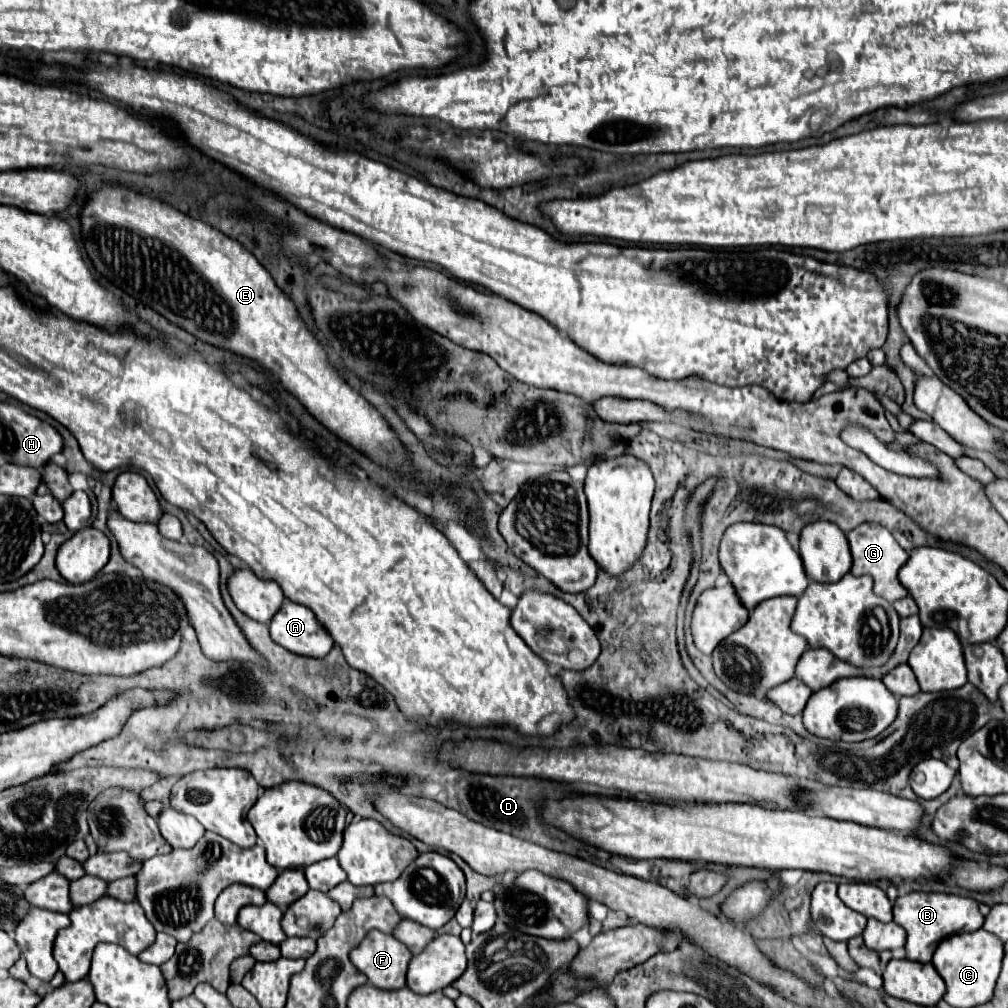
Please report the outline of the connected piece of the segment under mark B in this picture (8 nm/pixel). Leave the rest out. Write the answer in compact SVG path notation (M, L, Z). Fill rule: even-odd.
M909 892L895 900L893 920L901 924L907 932L907 958L915 962L931 962L939 942L957 932L975 932L983 926L985 918L979 912L979 902L955 894L927 894L927 892Z

